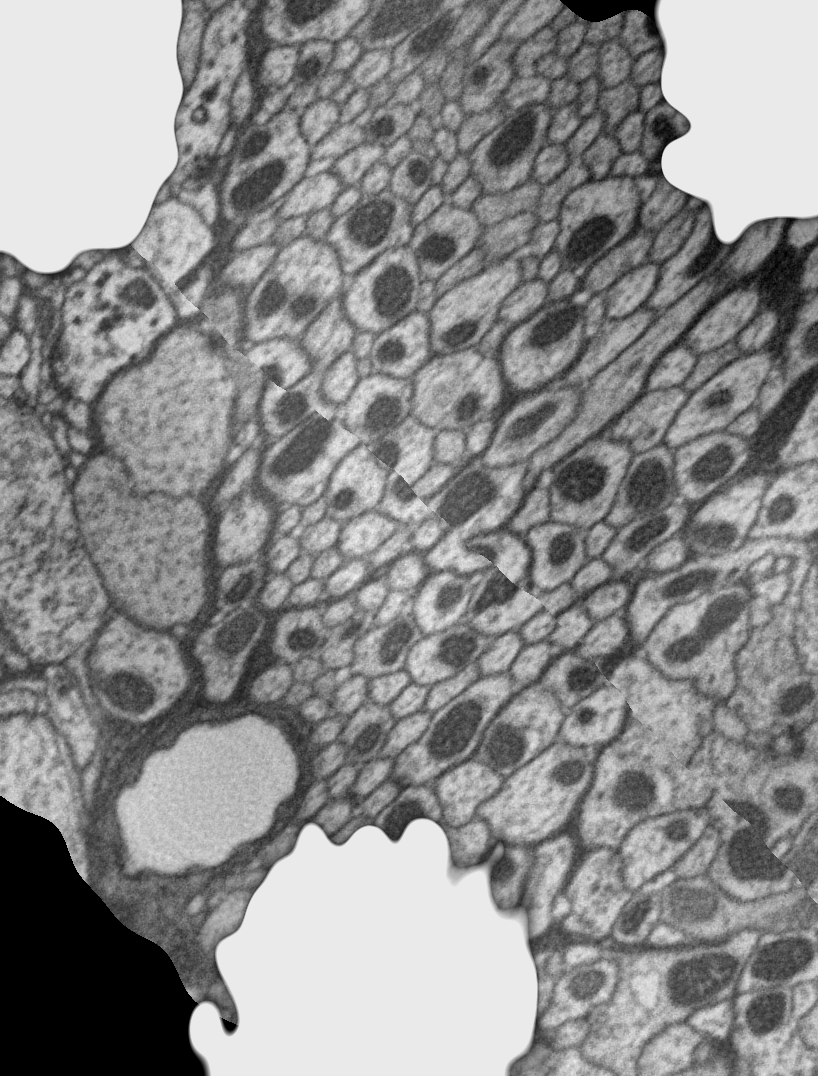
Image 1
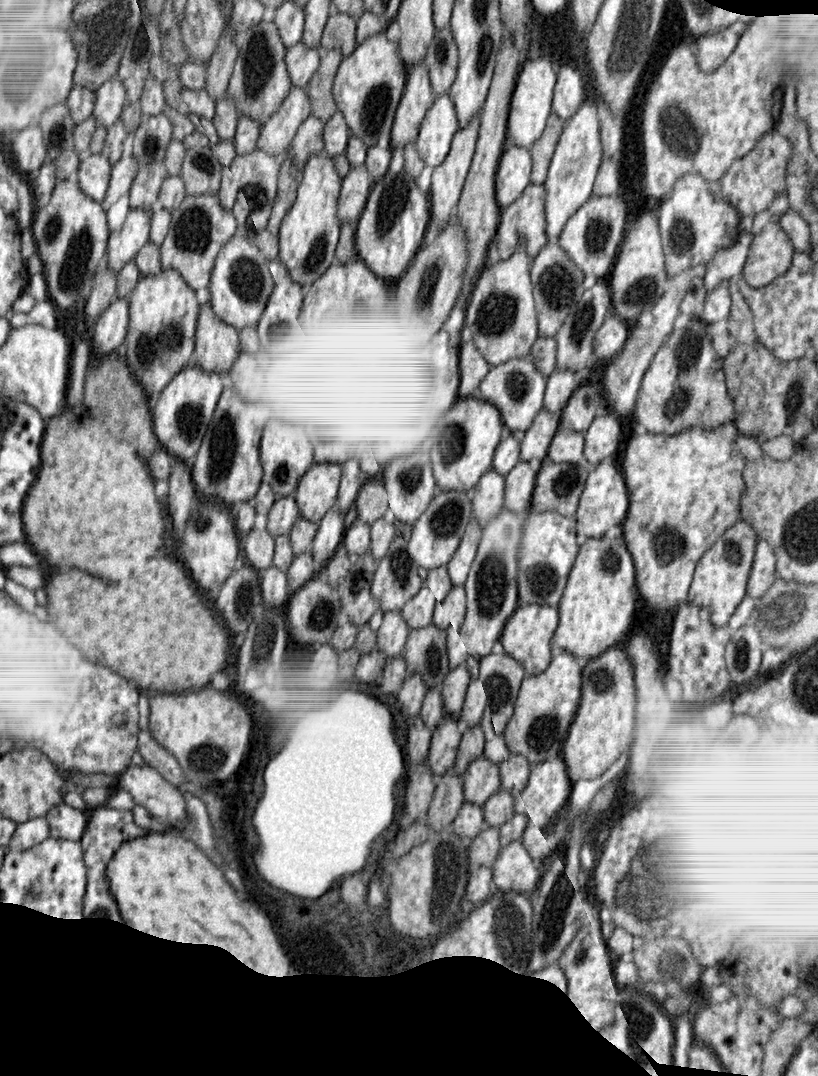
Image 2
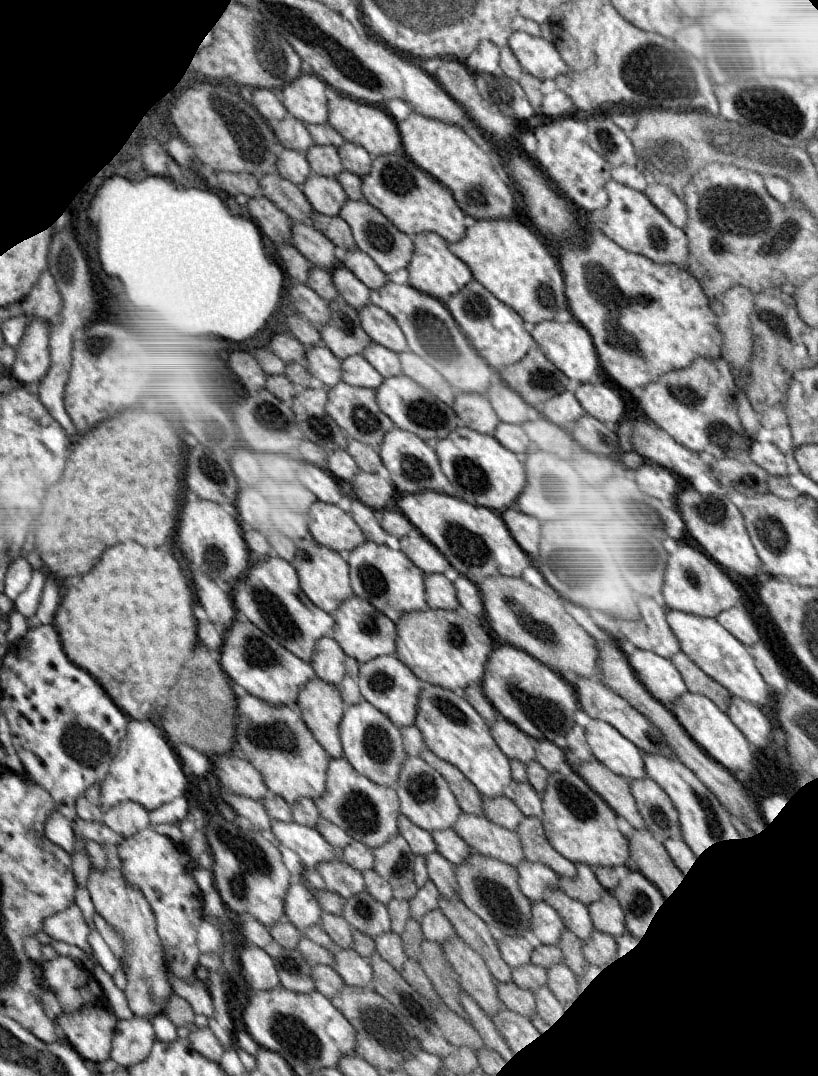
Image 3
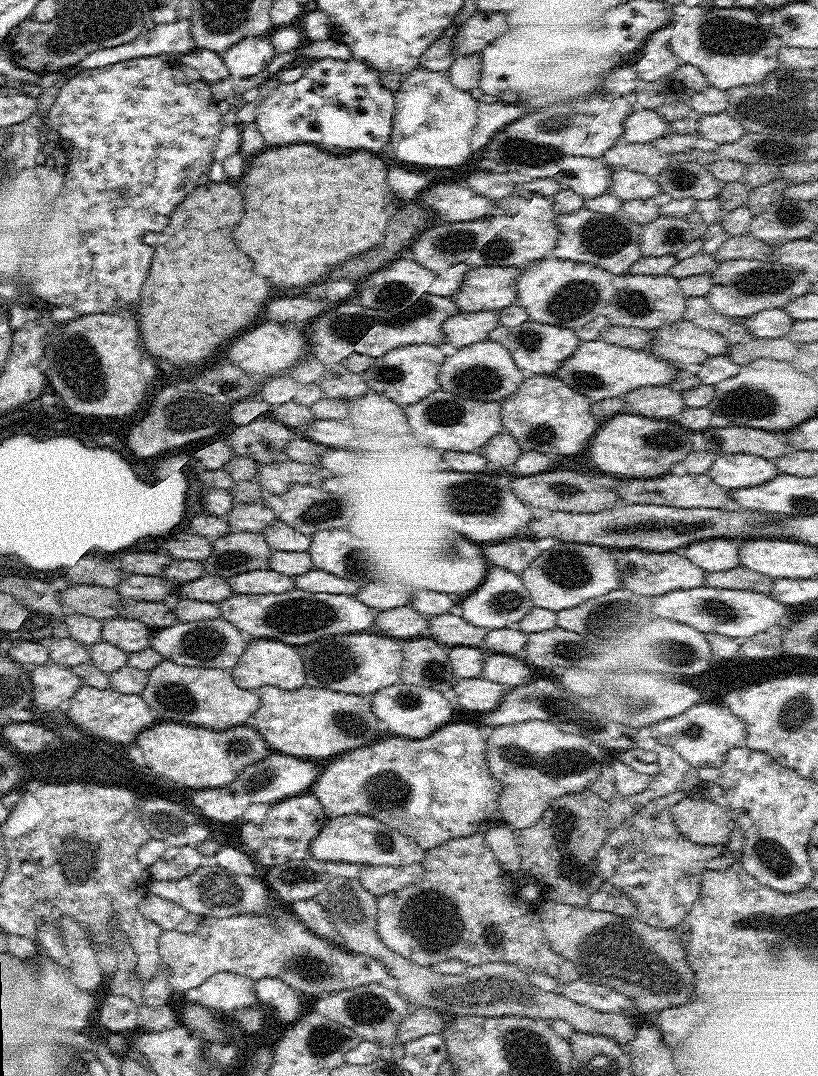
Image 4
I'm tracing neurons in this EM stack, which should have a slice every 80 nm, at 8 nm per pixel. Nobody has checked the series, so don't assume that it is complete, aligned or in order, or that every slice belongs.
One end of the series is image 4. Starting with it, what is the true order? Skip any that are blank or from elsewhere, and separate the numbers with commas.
4, 1, 2, 3

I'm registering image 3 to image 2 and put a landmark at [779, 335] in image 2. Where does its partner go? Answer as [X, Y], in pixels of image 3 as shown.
[799, 397]

